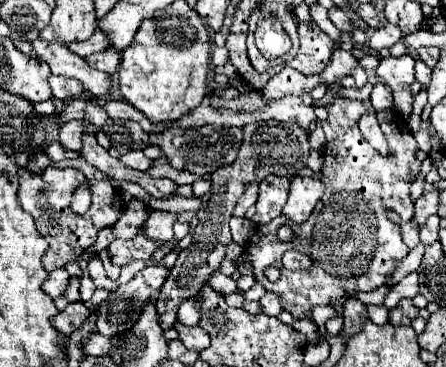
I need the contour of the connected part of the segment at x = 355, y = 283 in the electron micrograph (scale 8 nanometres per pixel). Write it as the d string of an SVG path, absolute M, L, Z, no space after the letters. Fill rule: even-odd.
M338 98L338 100L334 100L334 104L328 106L330 116L328 116L326 122L322 122L324 134L326 134L324 166L321 169L323 175L321 181L326 184L324 198L316 204L310 220L306 220L304 224L298 224L298 226L296 224L288 224L288 220L284 220L284 216L280 216L280 218L274 218L272 222L268 222L264 226L256 226L252 236L250 236L248 246L244 248L244 256L252 262L256 280L268 292L278 294L280 300L282 300L282 308L286 312L290 312L294 318L308 316L312 306L328 304L330 300L344 296L348 290L356 290L356 292L376 290L378 286L382 286L392 276L392 272L398 268L400 260L408 254L408 246L402 242L402 236L400 236L400 226L388 220L386 210L396 212L400 216L400 220L404 220L404 222L410 220L412 214L414 214L414 202L410 200L408 176L410 176L412 168L420 168L418 160L414 158L414 150L418 148L418 144L416 144L412 132L408 130L406 122L394 110L382 110L378 114L378 118L380 118L380 128L382 128L382 132L384 132L384 136L388 140L390 156L380 156L380 152L376 152L364 140L364 136L358 130L358 118L370 108L372 108L370 100L346 100L346 98ZM282 224L290 226L292 232L294 232L294 240L290 242L292 248L302 250L302 252L306 252L312 258L314 264L312 264L310 272L292 272L292 270L286 270L282 266L280 258L282 258L282 254L288 248L288 244L278 238L278 228ZM270 264L282 270L282 276L280 276L278 282L268 282L268 278L264 276L264 268L270 266Z

